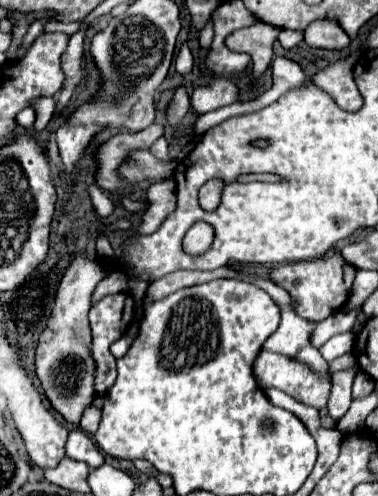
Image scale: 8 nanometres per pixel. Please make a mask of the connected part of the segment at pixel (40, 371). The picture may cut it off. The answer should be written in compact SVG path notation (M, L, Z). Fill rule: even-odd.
M78 256L72 260L68 270L64 272L58 294L54 300L54 308L48 320L48 326L40 334L36 346L36 376L42 382L44 394L50 400L52 408L64 416L66 422L78 426L84 410L92 404L96 388L94 388L94 372L96 362L90 352L90 324L88 324L88 310L90 310L90 296L96 284L104 278L104 268L94 258Z

